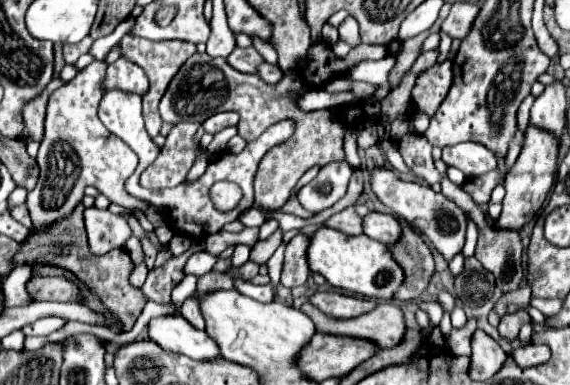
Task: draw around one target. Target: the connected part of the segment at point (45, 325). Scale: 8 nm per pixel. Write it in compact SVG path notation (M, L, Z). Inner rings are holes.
M50 315L50 317L40 317L38 321L26 325L26 327L24 327L24 333L26 333L26 335L34 335L34 333L54 333L54 331L62 329L64 325L66 325L66 319Z

